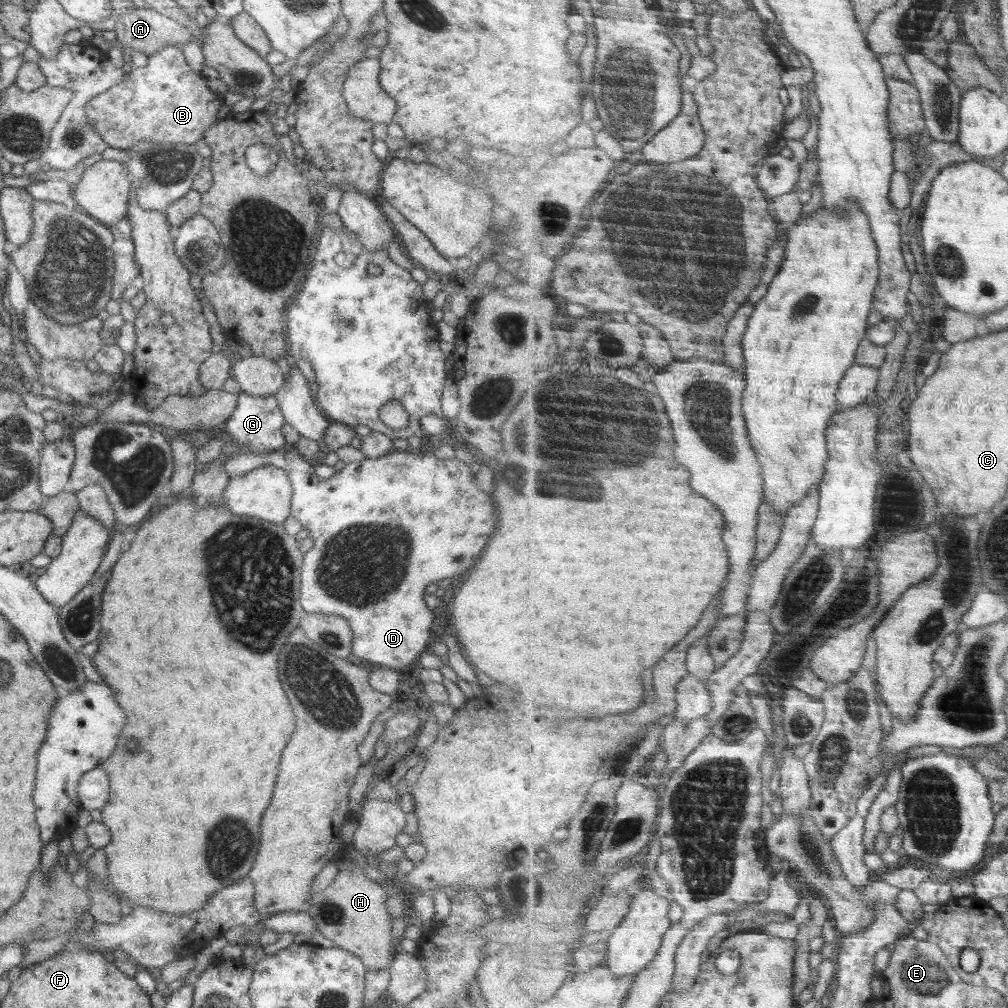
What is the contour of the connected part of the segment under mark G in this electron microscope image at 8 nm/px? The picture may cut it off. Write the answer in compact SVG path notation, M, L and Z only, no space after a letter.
M240 392L237 397L238 404L236 404L234 412L232 412L232 415L226 420L225 425L220 430L232 440L231 448L238 450L242 444L242 446L248 446L252 453L257 455L282 451L284 446L286 446L286 442L281 428L287 422L282 416L274 396L250 396Z

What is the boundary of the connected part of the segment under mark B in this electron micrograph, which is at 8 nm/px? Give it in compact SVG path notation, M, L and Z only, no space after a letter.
M178 45L163 46L147 58L147 65L132 66L132 72L126 72L124 80L92 98L85 107L86 116L95 131L110 148L128 150L139 140L164 142L170 144L196 144L203 138L205 130L217 121L218 110L223 105L222 96L213 92L203 76L196 74L186 62Z

